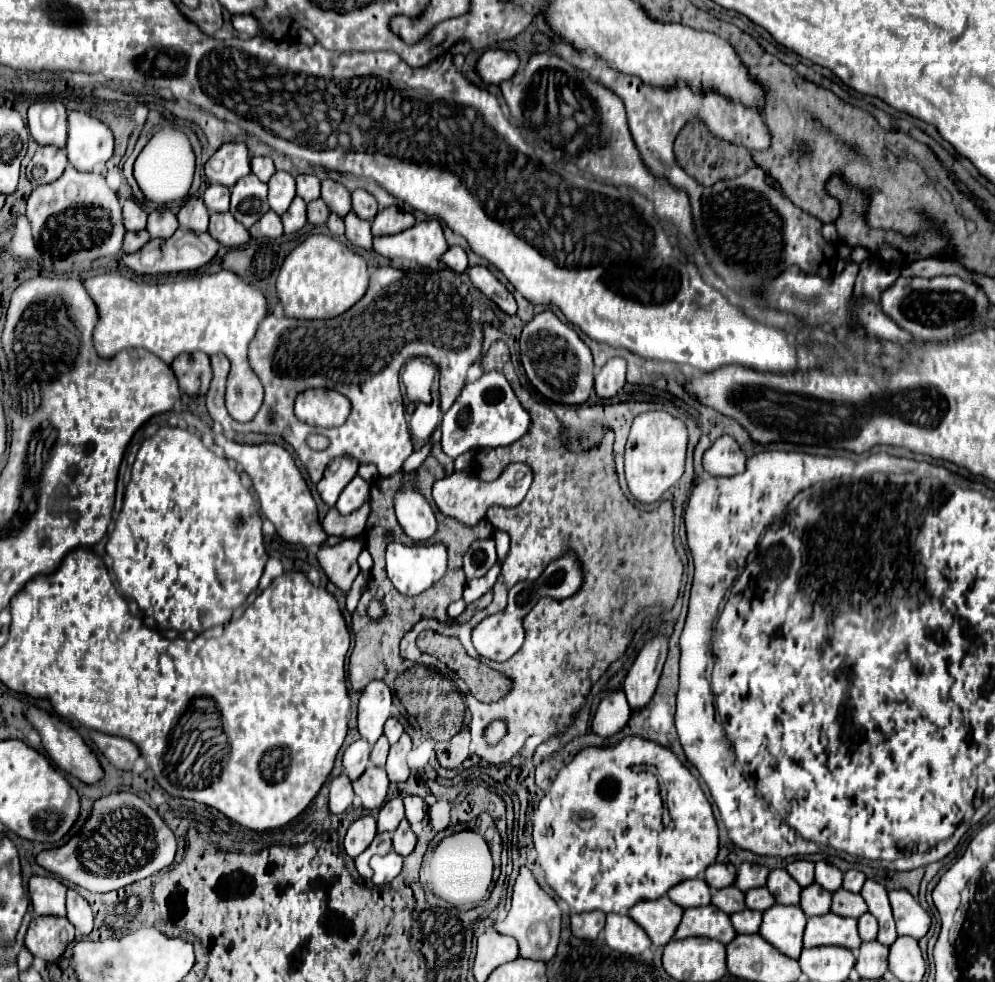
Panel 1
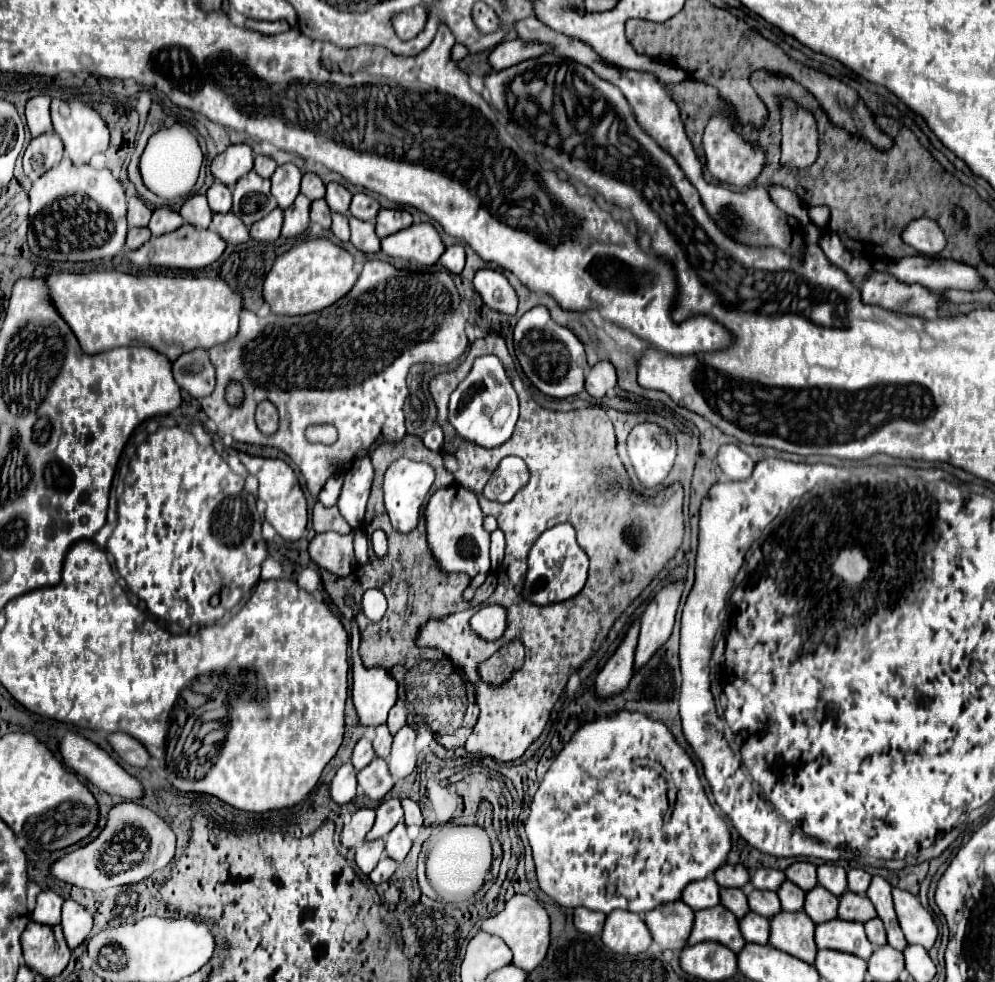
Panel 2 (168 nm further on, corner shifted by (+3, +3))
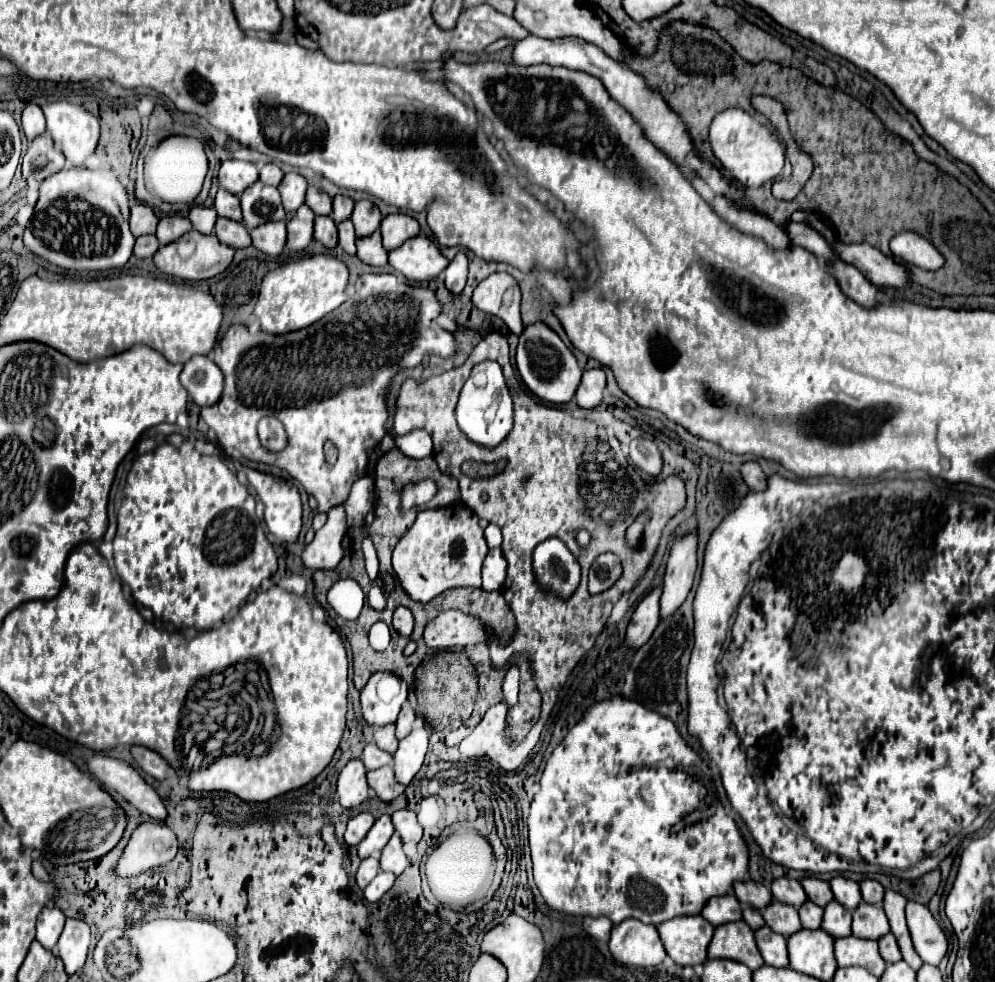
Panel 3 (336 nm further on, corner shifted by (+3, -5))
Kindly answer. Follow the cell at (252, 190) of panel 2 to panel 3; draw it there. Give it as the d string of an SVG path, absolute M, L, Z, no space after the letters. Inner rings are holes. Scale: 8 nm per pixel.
M261 181L253 183L241 193L241 209L243 209L243 225L247 229L255 229L257 225L269 221L285 219L277 187L267 187Z

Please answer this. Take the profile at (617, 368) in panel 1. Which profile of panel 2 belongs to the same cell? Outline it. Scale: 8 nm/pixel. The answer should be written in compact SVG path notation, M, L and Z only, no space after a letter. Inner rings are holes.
M599 361L597 365L593 365L587 375L585 375L585 391L595 397L601 399L607 395L609 389L613 389L617 383L617 375L615 375L615 367L609 361Z

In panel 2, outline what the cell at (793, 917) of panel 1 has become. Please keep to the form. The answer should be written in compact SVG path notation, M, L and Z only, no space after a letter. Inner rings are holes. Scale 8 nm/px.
M805 911L797 913L785 913L775 915L771 921L771 937L769 943L789 953L809 965L815 963L817 957L817 945L815 945L815 923L805 915Z

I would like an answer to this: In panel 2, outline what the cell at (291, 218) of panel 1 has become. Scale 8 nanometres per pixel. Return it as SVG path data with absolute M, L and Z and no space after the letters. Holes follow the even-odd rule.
M299 193L293 207L285 209L285 223L283 223L283 237L297 237L301 233L305 233L305 229L309 227L309 209L311 209L311 201Z

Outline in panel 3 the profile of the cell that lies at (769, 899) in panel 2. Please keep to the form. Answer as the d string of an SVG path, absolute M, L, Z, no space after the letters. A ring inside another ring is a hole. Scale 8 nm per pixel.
M771 901L771 903L761 911L761 915L763 915L767 927L771 927L775 933L781 933L781 935L785 935L785 937L801 929L799 915L797 915L797 909L795 909L793 905L785 905L785 903Z

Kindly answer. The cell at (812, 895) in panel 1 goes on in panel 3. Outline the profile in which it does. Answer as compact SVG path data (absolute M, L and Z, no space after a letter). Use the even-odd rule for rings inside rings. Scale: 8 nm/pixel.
M831 901L823 909L821 929L825 929L831 937L847 937L847 935L851 935L851 911L841 907L841 903Z

